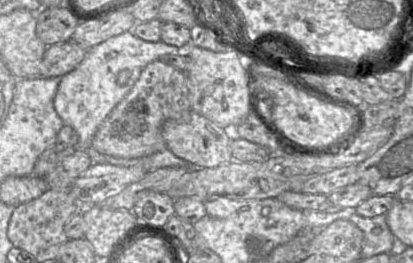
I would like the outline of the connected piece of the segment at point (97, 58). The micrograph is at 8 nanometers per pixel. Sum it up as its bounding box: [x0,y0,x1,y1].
[54,31,193,171]

